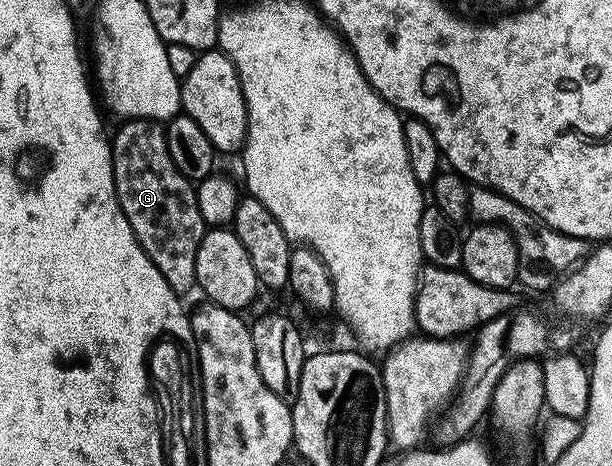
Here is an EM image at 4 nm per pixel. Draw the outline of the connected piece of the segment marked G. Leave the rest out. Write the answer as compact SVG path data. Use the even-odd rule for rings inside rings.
M133 118L121 125L118 135L112 138L114 190L118 194L118 203L124 216L128 216L128 224L132 224L136 240L152 264L160 268L160 276L164 276L180 296L186 296L196 286L196 252L208 229L200 216L195 183L172 164L172 156L168 156L166 127L161 121Z

